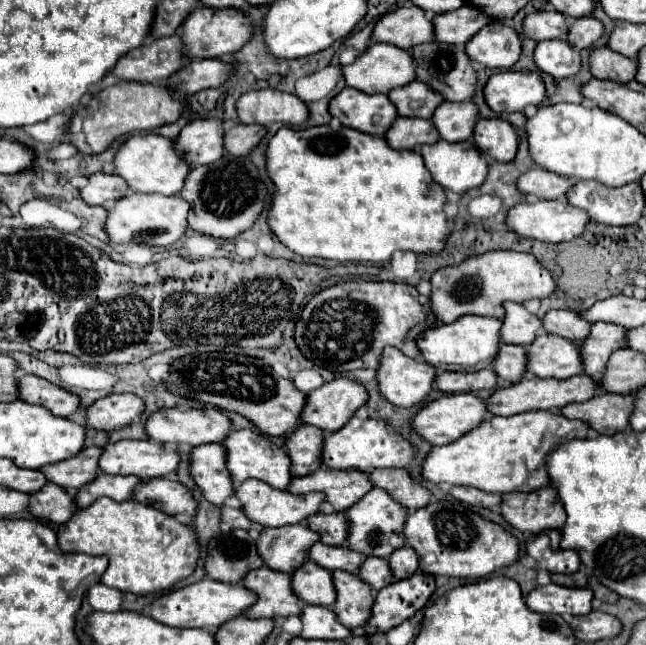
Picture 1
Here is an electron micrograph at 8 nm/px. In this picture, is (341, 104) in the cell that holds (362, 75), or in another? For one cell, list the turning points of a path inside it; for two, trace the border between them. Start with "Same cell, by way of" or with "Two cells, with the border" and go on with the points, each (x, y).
Two cells, with the border (347, 86), (350, 86), (351, 88), (356, 88), (361, 92), (366, 92), (367, 94), (388, 95)

